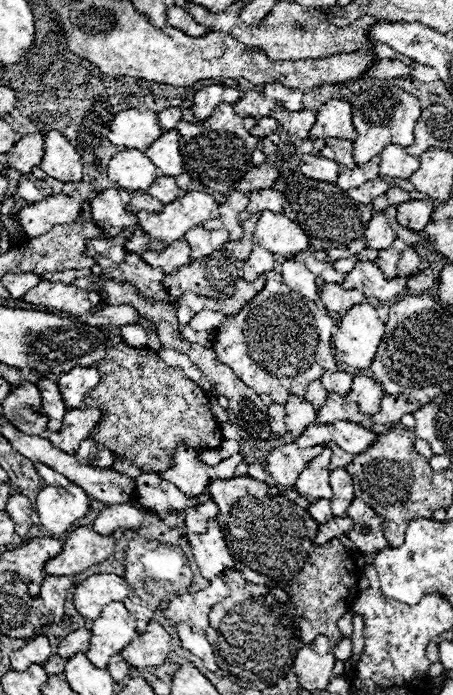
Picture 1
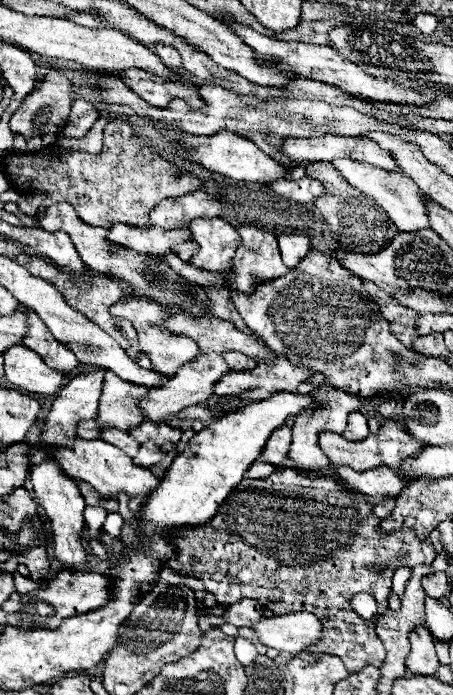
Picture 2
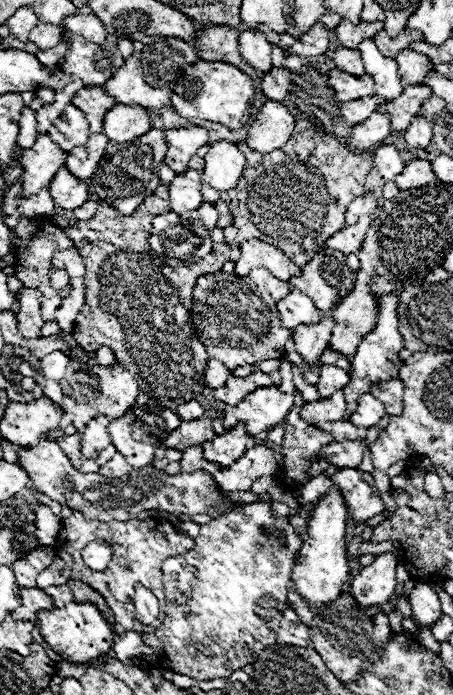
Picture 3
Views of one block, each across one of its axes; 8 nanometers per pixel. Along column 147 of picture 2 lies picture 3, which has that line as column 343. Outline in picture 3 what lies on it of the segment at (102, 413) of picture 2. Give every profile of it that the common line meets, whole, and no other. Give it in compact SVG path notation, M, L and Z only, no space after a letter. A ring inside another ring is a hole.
M374 278L372 280L372 290L382 294L382 300L378 304L378 324L372 332L368 332L364 336L364 342L358 346L354 358L352 358L352 364L350 364L350 382L342 388L344 392L344 398L348 402L348 416L356 410L358 406L358 398L364 394L364 392L370 392L370 386L378 380L386 380L386 378L396 378L398 376L398 370L402 366L402 362L398 360L398 352L400 348L404 346L402 342L402 336L398 332L398 314L396 314L396 304L398 304L398 294L396 288L386 282L384 278Z

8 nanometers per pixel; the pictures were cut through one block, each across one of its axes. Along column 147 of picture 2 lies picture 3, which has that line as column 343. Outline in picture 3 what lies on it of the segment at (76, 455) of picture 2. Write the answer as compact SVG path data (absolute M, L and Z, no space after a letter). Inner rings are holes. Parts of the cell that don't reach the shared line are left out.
M342 468L332 476L334 486L346 500L348 512L356 522L366 522L368 518L382 514L386 510L384 502L376 496L374 488L362 480L358 468Z

